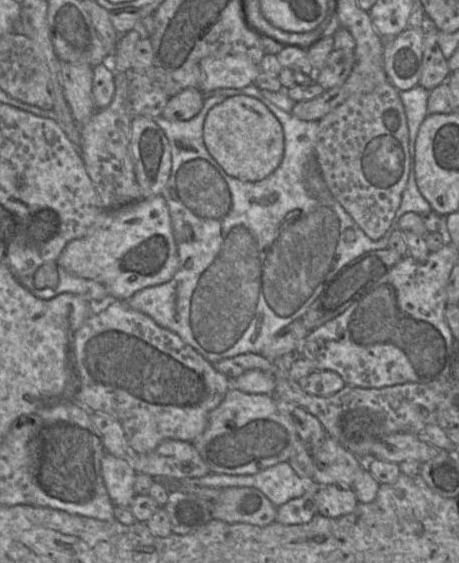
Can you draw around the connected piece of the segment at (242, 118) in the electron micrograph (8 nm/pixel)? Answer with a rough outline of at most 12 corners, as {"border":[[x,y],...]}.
{"border":[[259,100],[214,106],[204,144],[241,181],[280,165],[283,129]]}

